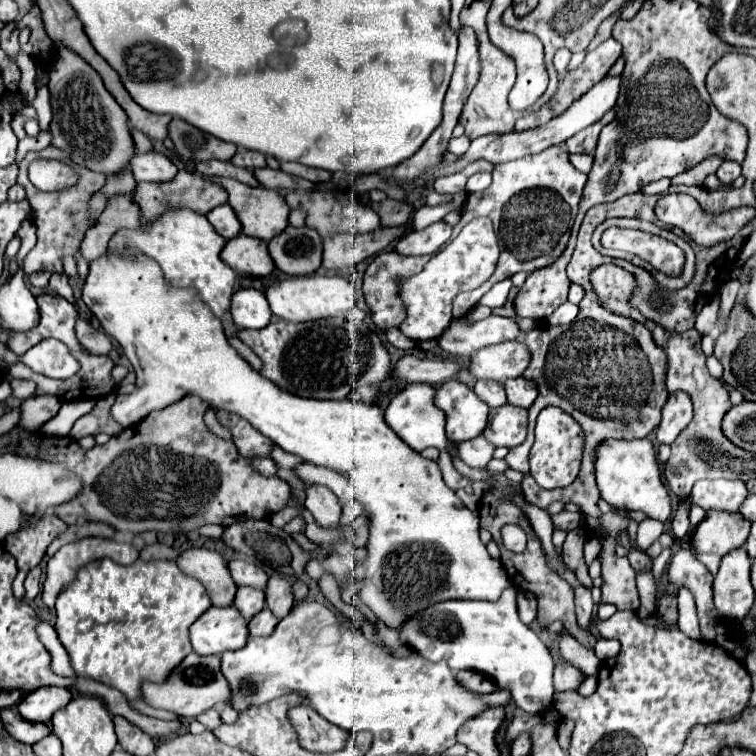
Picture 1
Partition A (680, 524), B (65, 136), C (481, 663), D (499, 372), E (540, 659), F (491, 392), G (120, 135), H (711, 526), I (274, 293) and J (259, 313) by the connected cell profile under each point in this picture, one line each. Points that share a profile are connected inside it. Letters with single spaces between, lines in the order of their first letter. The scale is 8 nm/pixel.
A
B G
C E
D
F
H
I
J

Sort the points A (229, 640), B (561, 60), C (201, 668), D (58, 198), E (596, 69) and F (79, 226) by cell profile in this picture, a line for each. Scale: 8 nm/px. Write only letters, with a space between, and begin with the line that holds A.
A
B
C
D F
E

